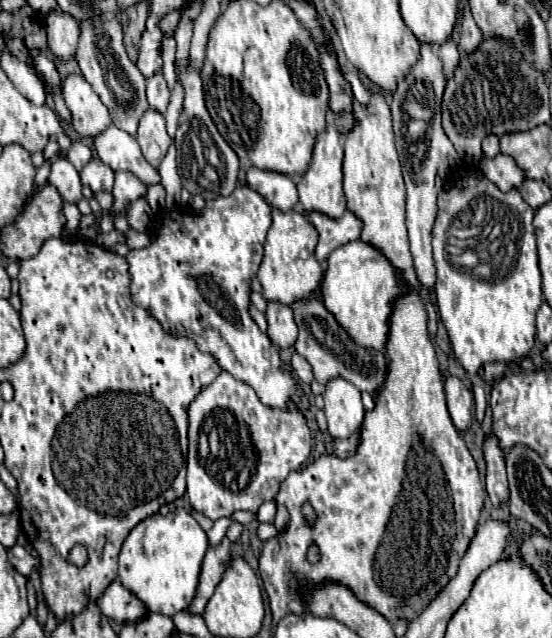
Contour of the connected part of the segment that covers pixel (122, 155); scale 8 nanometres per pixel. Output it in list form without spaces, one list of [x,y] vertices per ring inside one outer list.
[[[115,125],[95,137],[95,147],[99,159],[113,171],[129,171],[147,187],[161,183],[159,171],[147,163],[137,139]]]

